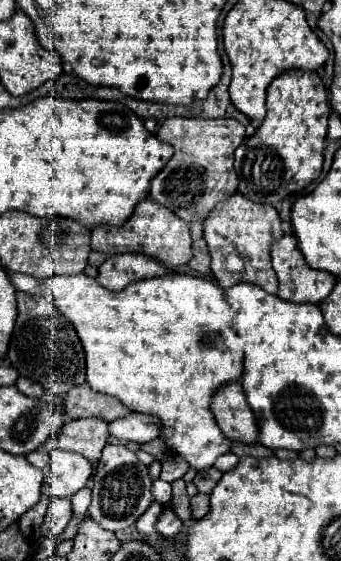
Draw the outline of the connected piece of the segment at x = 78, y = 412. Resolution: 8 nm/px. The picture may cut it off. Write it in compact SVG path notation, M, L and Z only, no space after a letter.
M88 383L72 387L72 391L68 391L68 395L64 397L64 405L66 405L68 419L102 417L106 421L112 421L132 413L116 397L88 389Z

